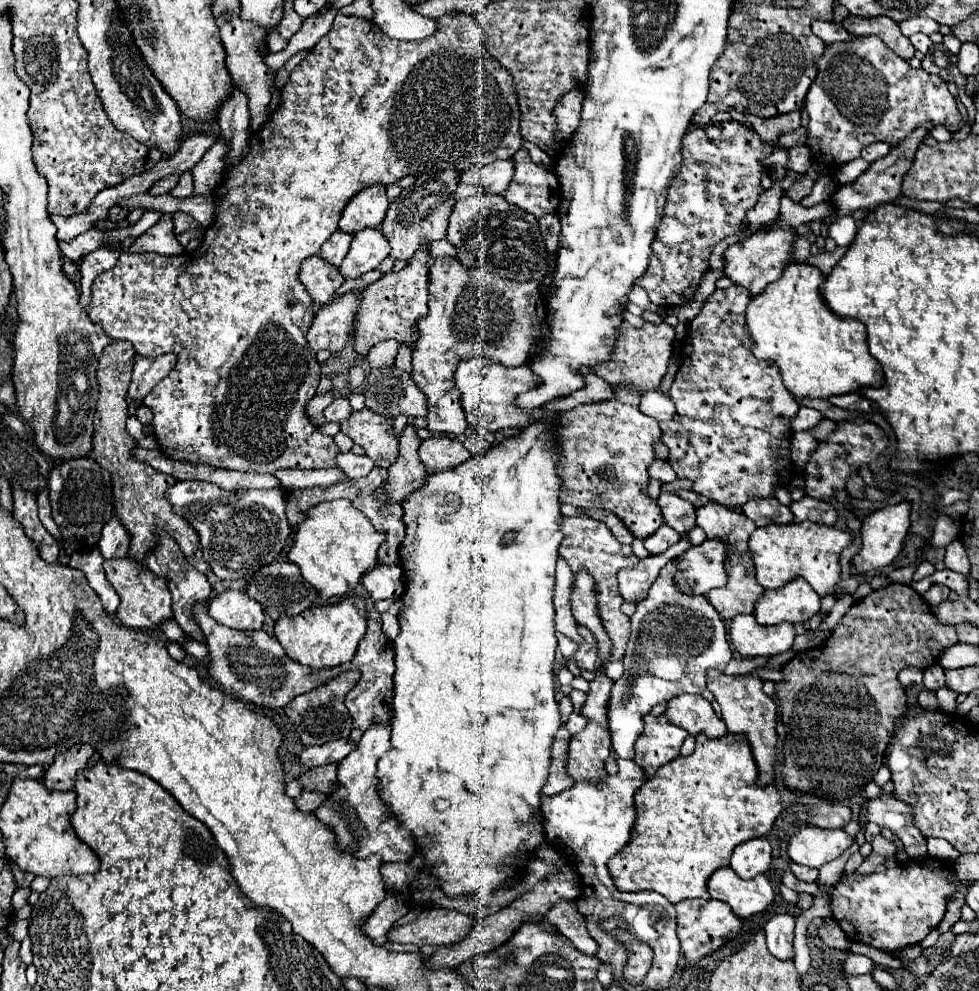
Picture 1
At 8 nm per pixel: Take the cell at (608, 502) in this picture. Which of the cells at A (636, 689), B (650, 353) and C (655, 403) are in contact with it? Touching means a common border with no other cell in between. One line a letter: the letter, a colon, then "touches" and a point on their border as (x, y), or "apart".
A: apart
B: touches (629, 386)
C: touches (643, 412)

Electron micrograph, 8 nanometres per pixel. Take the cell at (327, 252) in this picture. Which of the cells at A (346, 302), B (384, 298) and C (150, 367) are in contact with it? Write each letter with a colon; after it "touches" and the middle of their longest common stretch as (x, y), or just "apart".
A: apart
B: apart
C: apart

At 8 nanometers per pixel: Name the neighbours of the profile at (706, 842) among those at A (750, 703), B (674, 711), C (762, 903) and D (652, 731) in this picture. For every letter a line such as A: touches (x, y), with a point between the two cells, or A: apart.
A: touches (753, 758)
B: touches (709, 737)
C: touches (710, 876)
D: touches (662, 766)

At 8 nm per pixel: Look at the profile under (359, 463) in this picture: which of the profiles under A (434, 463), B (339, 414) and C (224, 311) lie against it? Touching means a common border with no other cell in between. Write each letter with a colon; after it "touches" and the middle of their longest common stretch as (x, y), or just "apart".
A: apart
B: apart
C: touches (335, 459)

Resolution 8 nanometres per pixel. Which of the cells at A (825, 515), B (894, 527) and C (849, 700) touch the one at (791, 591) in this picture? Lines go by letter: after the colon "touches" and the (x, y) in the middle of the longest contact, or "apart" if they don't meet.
A: apart
B: apart
C: apart

